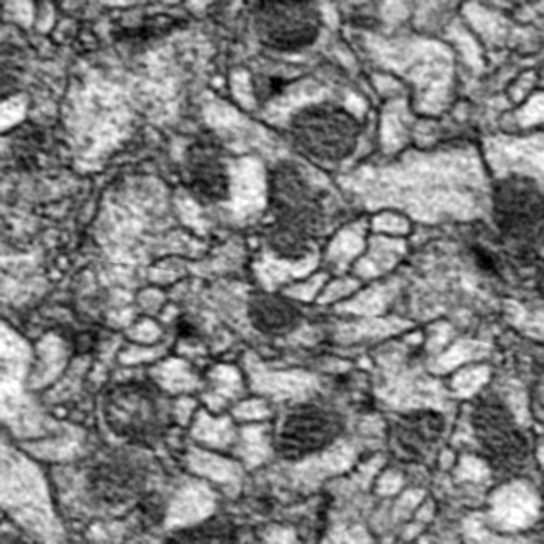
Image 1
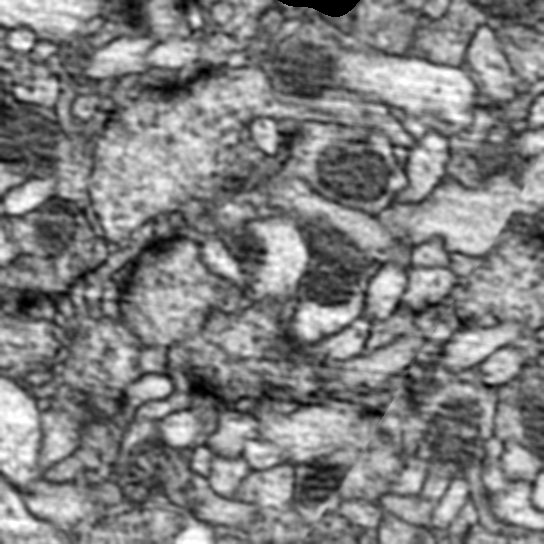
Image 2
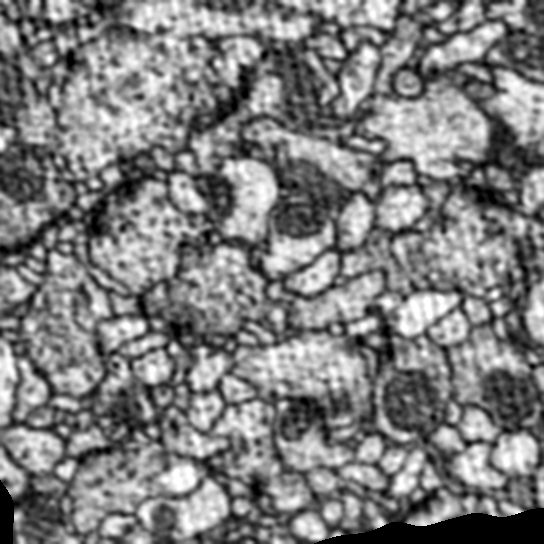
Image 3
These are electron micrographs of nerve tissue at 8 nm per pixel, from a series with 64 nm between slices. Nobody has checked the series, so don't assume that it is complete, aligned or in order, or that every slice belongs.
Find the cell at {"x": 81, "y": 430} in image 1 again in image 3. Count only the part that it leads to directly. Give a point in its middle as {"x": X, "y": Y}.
{"x": 38, "y": 452}

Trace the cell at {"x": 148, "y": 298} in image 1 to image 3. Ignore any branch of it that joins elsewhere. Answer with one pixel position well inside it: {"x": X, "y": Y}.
{"x": 121, "y": 306}

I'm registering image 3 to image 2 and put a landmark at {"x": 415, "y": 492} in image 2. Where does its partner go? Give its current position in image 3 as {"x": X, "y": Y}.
{"x": 376, "y": 458}

